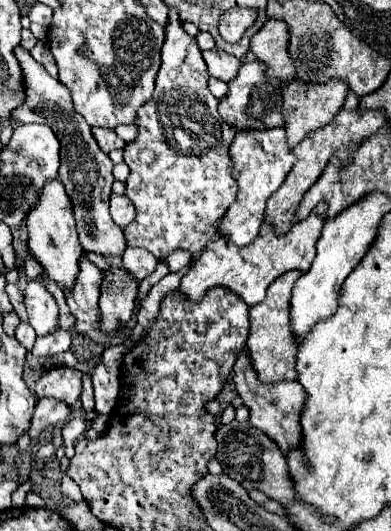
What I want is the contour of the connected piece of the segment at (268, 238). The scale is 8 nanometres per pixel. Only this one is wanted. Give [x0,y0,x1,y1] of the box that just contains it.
[180,202,328,306]

